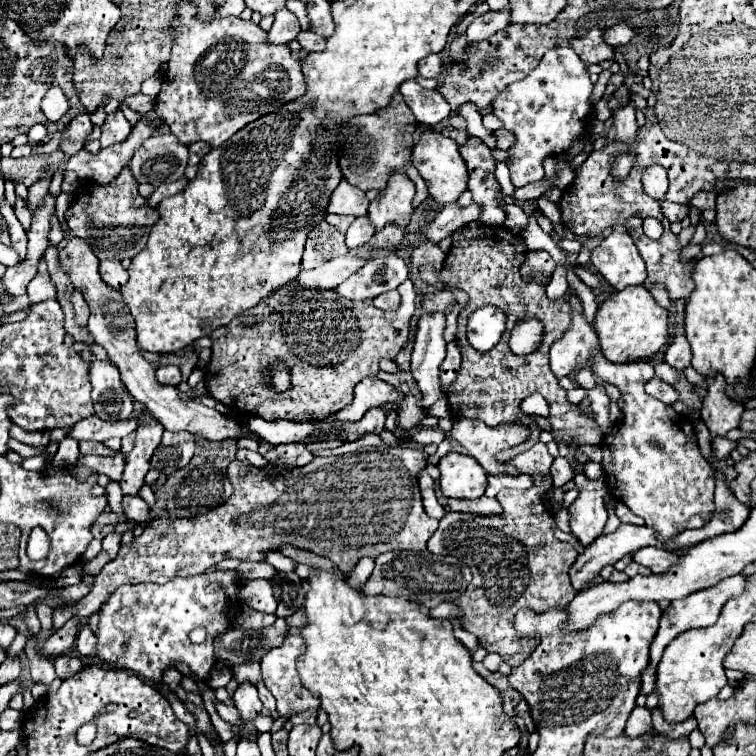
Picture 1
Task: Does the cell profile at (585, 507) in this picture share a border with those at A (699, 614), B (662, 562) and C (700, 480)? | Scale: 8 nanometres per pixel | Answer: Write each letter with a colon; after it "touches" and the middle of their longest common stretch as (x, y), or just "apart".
A: apart
B: apart
C: touches (607, 486)

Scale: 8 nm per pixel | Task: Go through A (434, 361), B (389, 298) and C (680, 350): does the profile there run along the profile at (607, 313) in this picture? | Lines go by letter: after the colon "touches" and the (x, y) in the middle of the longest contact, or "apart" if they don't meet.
A: apart
B: apart
C: touches (670, 339)

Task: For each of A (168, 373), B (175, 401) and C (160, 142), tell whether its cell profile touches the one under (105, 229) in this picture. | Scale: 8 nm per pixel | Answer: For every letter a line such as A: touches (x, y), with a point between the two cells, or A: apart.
A: apart
B: touches (87, 244)
C: touches (132, 175)

